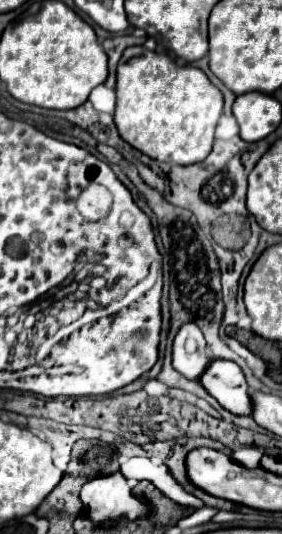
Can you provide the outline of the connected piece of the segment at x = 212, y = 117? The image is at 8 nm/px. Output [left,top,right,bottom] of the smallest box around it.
[115,47,223,165]

